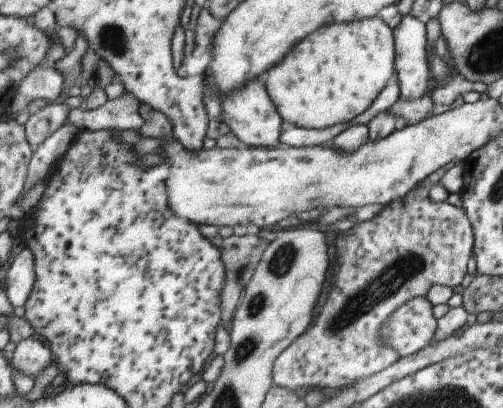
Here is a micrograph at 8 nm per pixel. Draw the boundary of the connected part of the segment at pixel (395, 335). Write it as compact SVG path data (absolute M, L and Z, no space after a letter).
M416 297L383 324L380 339L399 350L401 358L414 356L432 345L439 320L433 303L426 297Z

